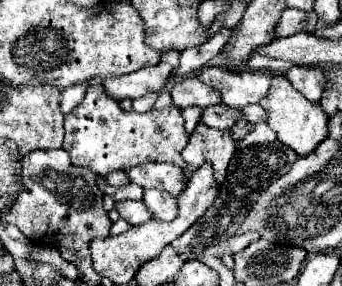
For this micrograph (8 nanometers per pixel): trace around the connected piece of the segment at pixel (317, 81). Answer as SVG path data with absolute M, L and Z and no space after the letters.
M294 65L288 69L286 77L292 81L292 85L312 103L318 103L322 97L322 91L326 87L326 77L320 67L308 67L308 65Z

